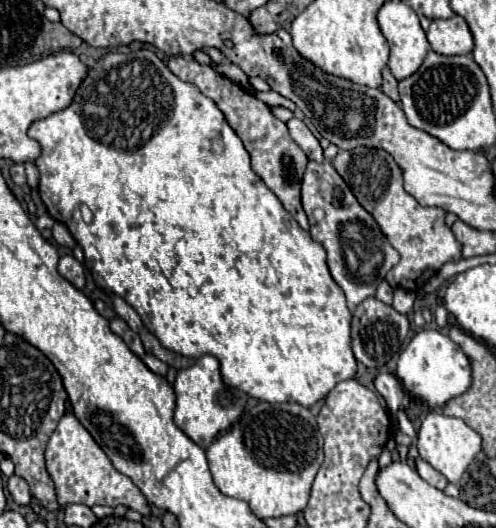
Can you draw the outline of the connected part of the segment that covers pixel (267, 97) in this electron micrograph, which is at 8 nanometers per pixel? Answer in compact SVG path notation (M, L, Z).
M269 90L269 92L257 92L255 94L259 100L263 100L265 104L269 104L269 106L285 106L285 108L289 108L289 110L297 110L295 108L295 104L289 100L289 98L283 98L281 94L277 94L277 92L273 92L273 90Z

